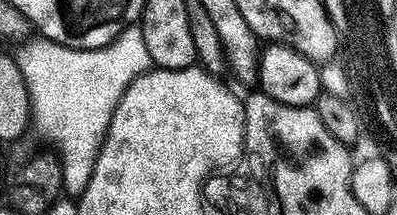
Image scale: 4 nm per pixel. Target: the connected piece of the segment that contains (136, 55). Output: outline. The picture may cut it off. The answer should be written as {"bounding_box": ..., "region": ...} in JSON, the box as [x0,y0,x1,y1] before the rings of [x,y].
{"bounding_box":[18,24,154,196],"region":[[[140,24],[127,26],[110,44],[93,50],[75,50],[57,42],[47,40],[29,41],[18,53],[20,71],[28,85],[28,95],[32,100],[32,117],[35,125],[48,130],[48,134],[57,142],[59,156],[64,164],[63,189],[69,195],[78,196],[90,184],[90,176],[94,172],[96,158],[108,135],[108,125],[114,116],[114,108],[122,100],[126,88],[147,70],[153,69],[154,63],[150,56],[150,48],[146,46],[144,27]]]}

